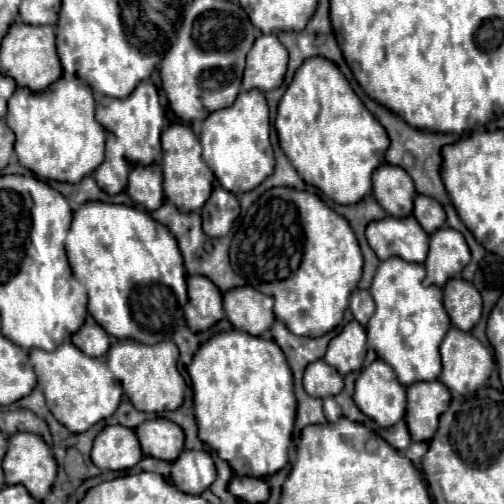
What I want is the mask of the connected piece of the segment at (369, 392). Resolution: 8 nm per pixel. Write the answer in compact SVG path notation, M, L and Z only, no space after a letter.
M375 360L361 370L353 400L379 426L393 426L405 416L405 386L399 384L393 368L383 360Z

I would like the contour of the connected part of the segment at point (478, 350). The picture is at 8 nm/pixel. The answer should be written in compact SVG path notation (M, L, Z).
M455 326L449 328L449 332L445 334L445 338L441 342L441 358L443 358L443 372L441 372L439 380L453 394L467 394L467 392L475 392L475 390L487 386L487 380L495 366L491 350L487 350L471 332L461 332Z

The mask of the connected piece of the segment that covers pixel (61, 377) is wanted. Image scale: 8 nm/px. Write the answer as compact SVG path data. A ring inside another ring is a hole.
M71 342L61 344L61 348L53 352L31 350L29 362L35 368L37 386L43 388L51 414L73 434L87 432L99 420L109 418L121 402L123 396L121 382L113 376L113 372L109 372L105 358L85 356Z

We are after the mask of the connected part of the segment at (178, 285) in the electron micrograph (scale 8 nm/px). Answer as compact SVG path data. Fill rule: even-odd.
M87 202L73 214L65 250L75 278L87 288L89 314L109 336L157 344L183 322L187 276L181 252L173 234L145 210Z

